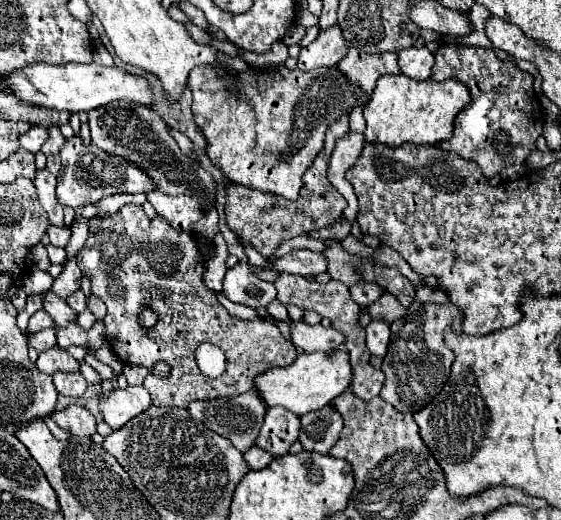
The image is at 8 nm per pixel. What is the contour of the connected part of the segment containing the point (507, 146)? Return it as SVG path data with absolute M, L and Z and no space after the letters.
M448 43L436 51L434 59L432 79L444 81L446 77L452 77L470 89L470 103L458 113L454 135L440 143L440 147L476 161L488 179L508 165L524 163L536 149L534 143L544 129L544 113L532 89L532 75L518 69L512 61L502 61L494 49L484 47L458 47Z

